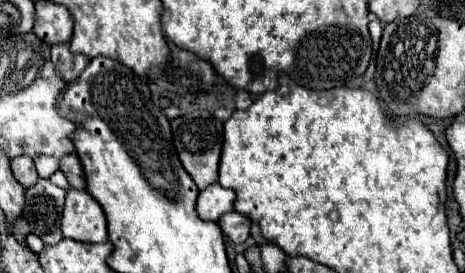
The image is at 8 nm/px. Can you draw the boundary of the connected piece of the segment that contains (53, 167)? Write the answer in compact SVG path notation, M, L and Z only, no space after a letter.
M38 156L38 158L34 158L34 164L36 164L40 178L50 178L58 170L60 160L54 156Z

